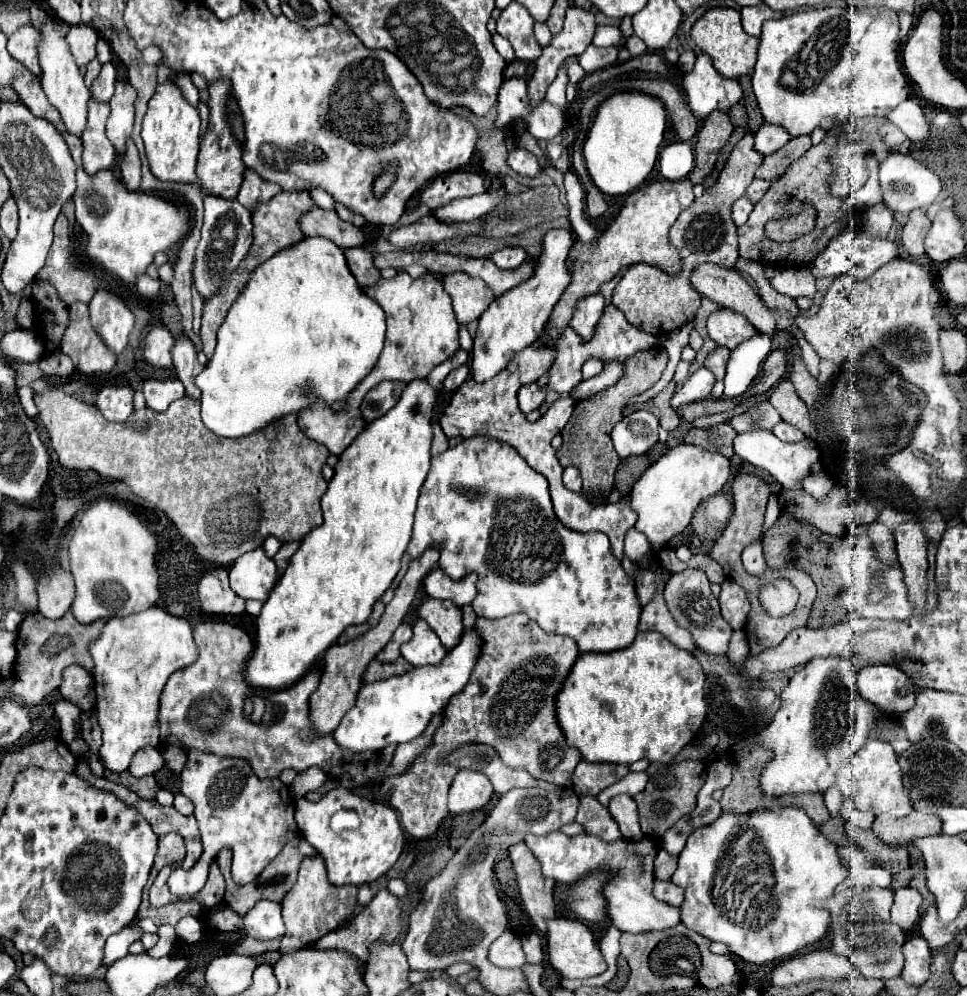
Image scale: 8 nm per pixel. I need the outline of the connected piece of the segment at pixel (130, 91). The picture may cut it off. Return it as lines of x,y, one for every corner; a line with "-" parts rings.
118,81
116,83
116,93
110,99
110,117
108,117
108,125
106,125
106,135
112,141
112,145
116,147
116,151
122,155
126,151
126,141
132,133
132,125
134,125
134,99
136,99
136,91
130,83
126,81

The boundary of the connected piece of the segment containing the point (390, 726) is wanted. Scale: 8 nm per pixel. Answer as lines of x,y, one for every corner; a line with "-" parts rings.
470,629
462,641
448,651
448,655
438,665
424,665
414,671
408,671
400,677
390,677
378,683
364,683
356,705
342,717
338,729
334,731
334,741
352,753
378,753
388,745
400,745
418,737
428,719
436,713
442,713
448,699
462,691
468,683
470,671
480,655
480,637

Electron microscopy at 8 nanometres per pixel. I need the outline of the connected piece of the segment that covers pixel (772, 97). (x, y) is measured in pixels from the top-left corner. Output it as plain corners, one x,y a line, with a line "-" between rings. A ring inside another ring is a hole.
812,7
778,21
766,21
760,35
758,63
752,73
752,87
764,121
782,125
792,137
800,137
810,135
816,127
824,131
838,127
848,117
886,117
910,93
908,77
898,61
898,39
900,17
888,7

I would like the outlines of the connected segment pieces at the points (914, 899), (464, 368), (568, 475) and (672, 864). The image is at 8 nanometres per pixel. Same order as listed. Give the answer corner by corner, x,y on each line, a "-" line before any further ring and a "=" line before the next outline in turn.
896,889
894,891
894,905
890,909
892,923
904,931
912,931
920,921
920,905
922,895
916,889
=
460,365
458,369
452,369
448,373
448,377
444,379
444,389
456,389
456,387
460,387
466,381
466,377
470,377
470,367
468,365
=
566,467
564,469
564,485
570,491
580,491
582,489
582,477
576,467
=
660,849
658,857
656,857
656,861
654,861
654,875
656,875
658,879
670,879
670,877
674,875
676,867
678,867
678,857
676,857
676,855
670,855
670,853
664,851
664,849

